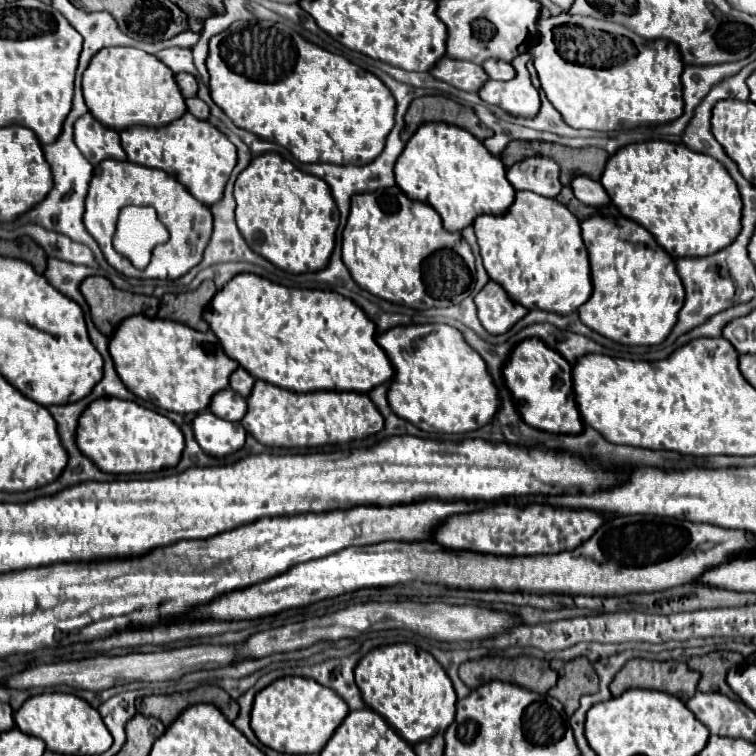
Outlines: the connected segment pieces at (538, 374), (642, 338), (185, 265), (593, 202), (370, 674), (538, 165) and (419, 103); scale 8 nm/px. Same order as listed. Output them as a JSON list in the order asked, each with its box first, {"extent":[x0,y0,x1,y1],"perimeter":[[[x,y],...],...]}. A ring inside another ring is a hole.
[{"extent":[503,338,583,434],"perimeter":[[[527,338],[519,342],[503,368],[505,384],[513,396],[513,404],[521,418],[537,428],[551,434],[577,434],[583,430],[583,420],[577,412],[571,388],[571,364],[555,350],[547,348],[539,338]]]},{"extent":[579,216,685,346],"perimeter":[[[591,216],[581,222],[581,230],[583,230],[585,248],[589,252],[591,282],[593,282],[591,298],[579,308],[581,322],[591,330],[599,332],[601,336],[619,344],[629,344],[629,346],[661,344],[669,336],[671,328],[675,326],[677,314],[685,300],[683,284],[677,276],[673,258],[657,244],[655,236],[649,230],[623,216],[621,218]]]},{"extent":[83,160,213,280],"perimeter":[[[105,160],[95,166],[93,178],[89,182],[89,192],[85,198],[85,214],[83,224],[91,232],[91,236],[97,240],[105,260],[121,274],[125,274],[125,258],[117,254],[111,246],[111,238],[115,234],[115,224],[119,210],[123,206],[153,206],[157,210],[159,220],[169,230],[171,238],[165,244],[155,246],[151,264],[139,272],[141,278],[163,278],[163,280],[175,280],[183,274],[187,274],[193,266],[197,266],[203,258],[203,250],[209,242],[211,230],[213,230],[213,216],[211,210],[201,204],[197,198],[189,194],[183,184],[173,180],[173,176],[153,170],[147,166],[139,166],[133,162],[119,162],[119,160]]]},{"extent":[571,176,609,206],"perimeter":[[[577,176],[571,182],[573,194],[577,196],[579,202],[587,204],[587,206],[605,206],[609,204],[609,196],[605,192],[605,188],[601,186],[601,182],[595,182],[587,176]]]},{"extent":[355,644,457,746],"perimeter":[[[387,644],[387,646],[371,650],[357,664],[357,668],[355,668],[355,682],[357,682],[359,690],[361,690],[363,702],[371,710],[381,714],[391,724],[391,728],[403,740],[407,740],[411,746],[419,744],[421,740],[427,740],[429,736],[443,734],[451,726],[451,722],[455,720],[457,696],[455,696],[455,690],[453,690],[453,684],[451,684],[449,676],[445,674],[441,664],[437,664],[437,660],[429,652],[419,650],[413,644]]]},{"extent":[507,156,561,198],"perimeter":[[[531,156],[513,164],[507,168],[507,180],[515,190],[531,190],[547,198],[555,198],[561,190],[559,164],[545,156]]]},{"extent":[401,96,493,142],"perimeter":[[[421,96],[415,98],[405,114],[405,128],[401,138],[407,142],[423,122],[447,122],[469,130],[477,140],[489,138],[493,132],[481,124],[471,106],[461,106],[447,96]]]}]

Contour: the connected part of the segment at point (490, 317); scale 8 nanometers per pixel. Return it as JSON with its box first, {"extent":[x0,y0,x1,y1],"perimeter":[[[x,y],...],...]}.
{"extent":[473,280,527,334],"perimeter":[[[489,280],[473,300],[477,306],[477,316],[489,334],[507,332],[527,314],[527,308],[513,302],[507,292],[493,280]]]}

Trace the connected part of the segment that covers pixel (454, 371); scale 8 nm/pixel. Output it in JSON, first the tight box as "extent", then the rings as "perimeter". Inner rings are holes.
{"extent":[377,324,499,434],"perimeter":[[[449,324],[395,326],[377,338],[387,352],[395,376],[387,392],[393,412],[419,430],[437,434],[463,434],[485,426],[499,408],[497,388],[483,358]]]}

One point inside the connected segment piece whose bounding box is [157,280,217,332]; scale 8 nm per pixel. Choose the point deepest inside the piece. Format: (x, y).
(188, 309)

